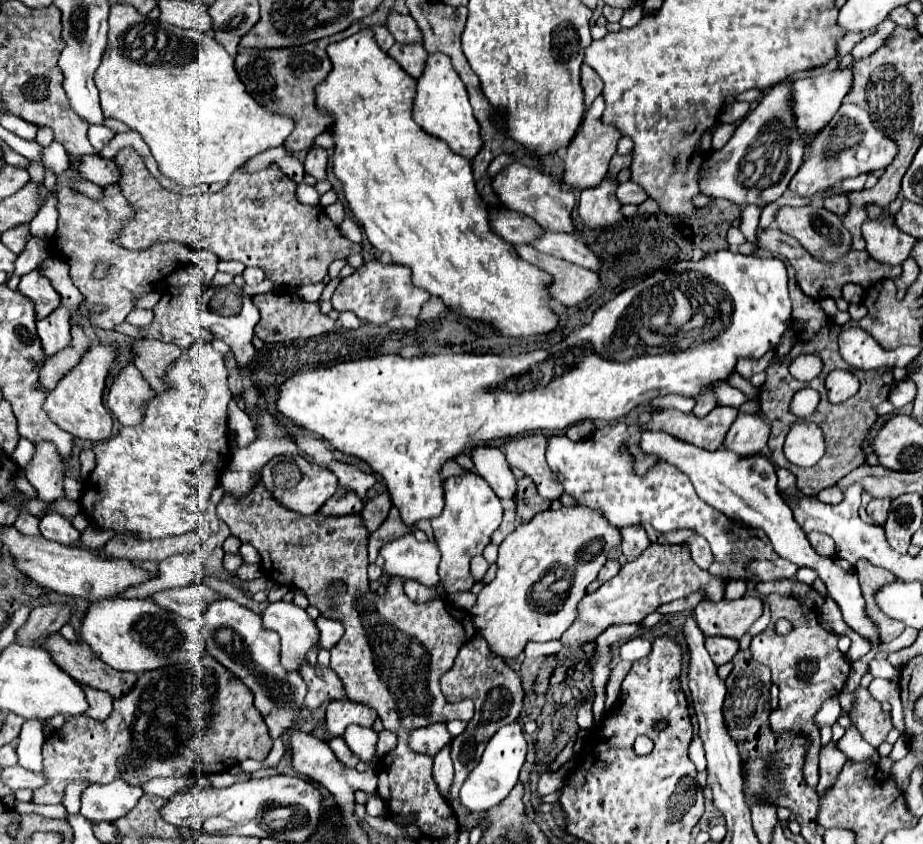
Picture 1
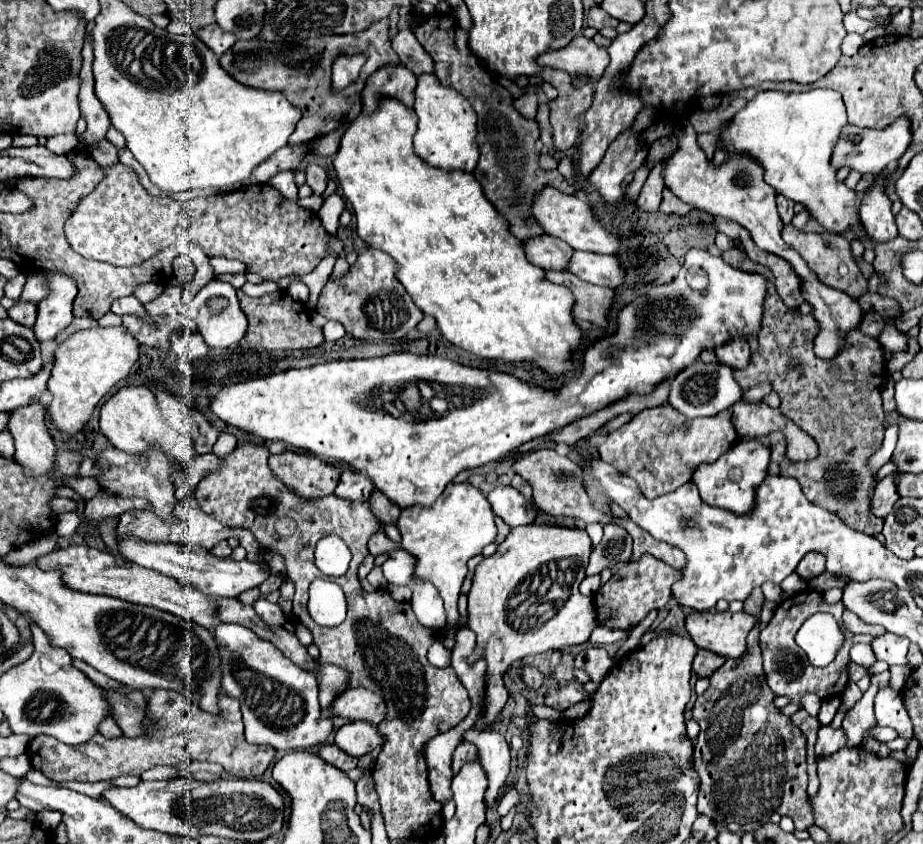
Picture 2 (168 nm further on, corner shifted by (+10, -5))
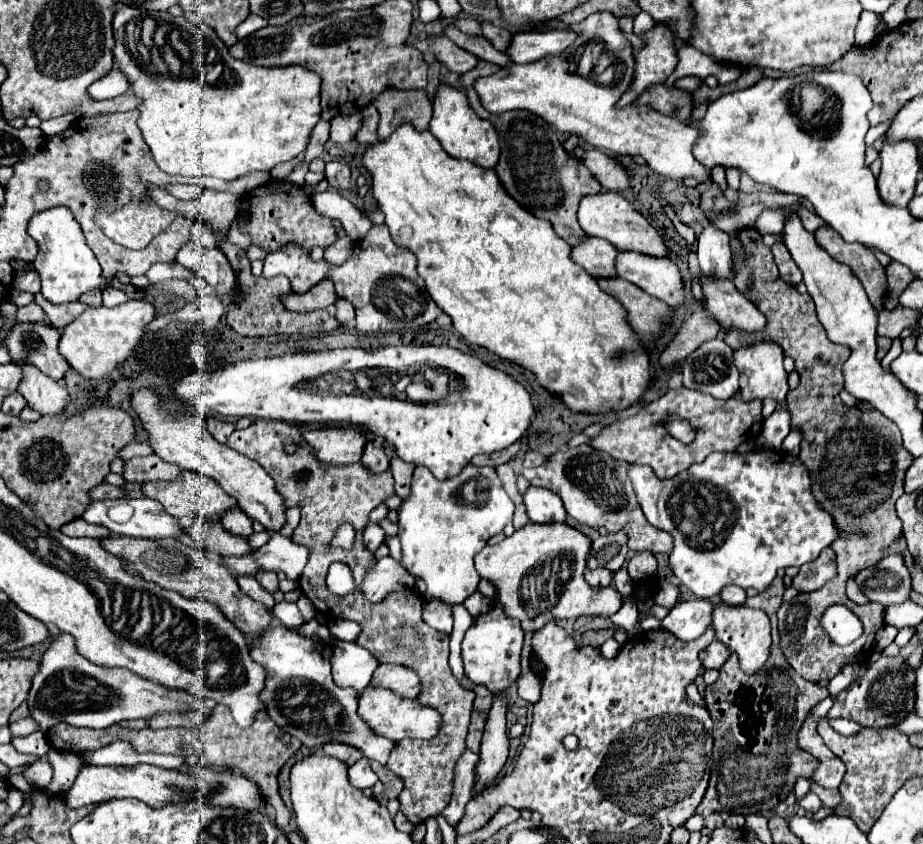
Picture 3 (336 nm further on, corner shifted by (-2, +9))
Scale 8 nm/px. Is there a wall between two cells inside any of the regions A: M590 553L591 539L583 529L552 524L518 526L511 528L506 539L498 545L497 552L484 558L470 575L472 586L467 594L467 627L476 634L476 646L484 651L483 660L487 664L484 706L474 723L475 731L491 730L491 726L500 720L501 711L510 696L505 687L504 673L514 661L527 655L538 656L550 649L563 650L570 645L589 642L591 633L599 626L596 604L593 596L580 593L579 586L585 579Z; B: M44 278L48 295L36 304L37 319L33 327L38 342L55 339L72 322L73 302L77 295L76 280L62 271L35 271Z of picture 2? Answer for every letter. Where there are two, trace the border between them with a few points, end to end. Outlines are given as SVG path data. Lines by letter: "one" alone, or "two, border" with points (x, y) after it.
A: one
B: one

